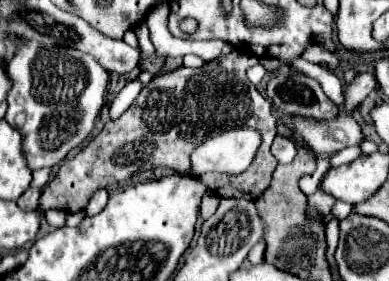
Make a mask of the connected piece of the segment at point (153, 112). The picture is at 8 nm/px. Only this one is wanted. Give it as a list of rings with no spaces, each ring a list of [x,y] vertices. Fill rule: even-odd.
[[[234,49],[200,69],[178,67],[154,77],[142,87],[138,99],[118,119],[108,121],[104,129],[74,159],[66,161],[66,165],[58,169],[56,177],[46,185],[40,197],[40,207],[44,211],[82,211],[94,191],[112,183],[122,183],[140,169],[168,167],[176,173],[186,173],[190,169],[188,157],[192,149],[206,139],[216,137],[218,131],[236,127],[256,129],[262,137],[252,165],[240,175],[228,175],[232,189],[254,201],[272,183],[272,173],[278,163],[270,153],[270,145],[276,137],[276,117],[272,115],[272,103],[258,93],[258,89],[246,77],[246,69],[252,65],[256,65],[254,55]]]

